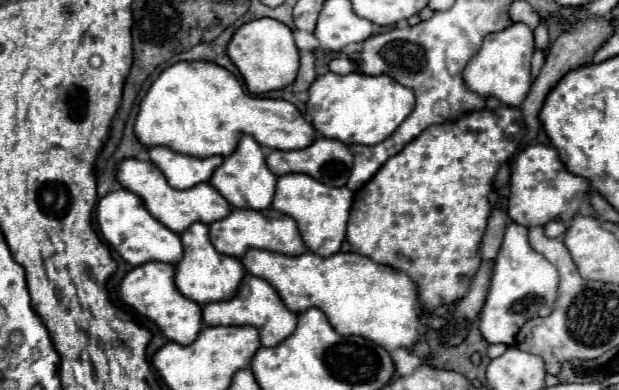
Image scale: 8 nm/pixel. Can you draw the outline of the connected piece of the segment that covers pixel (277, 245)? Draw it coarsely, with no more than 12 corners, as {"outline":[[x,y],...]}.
{"outline":[[232,209],[210,225],[218,253],[308,251],[298,223],[276,209]]}

